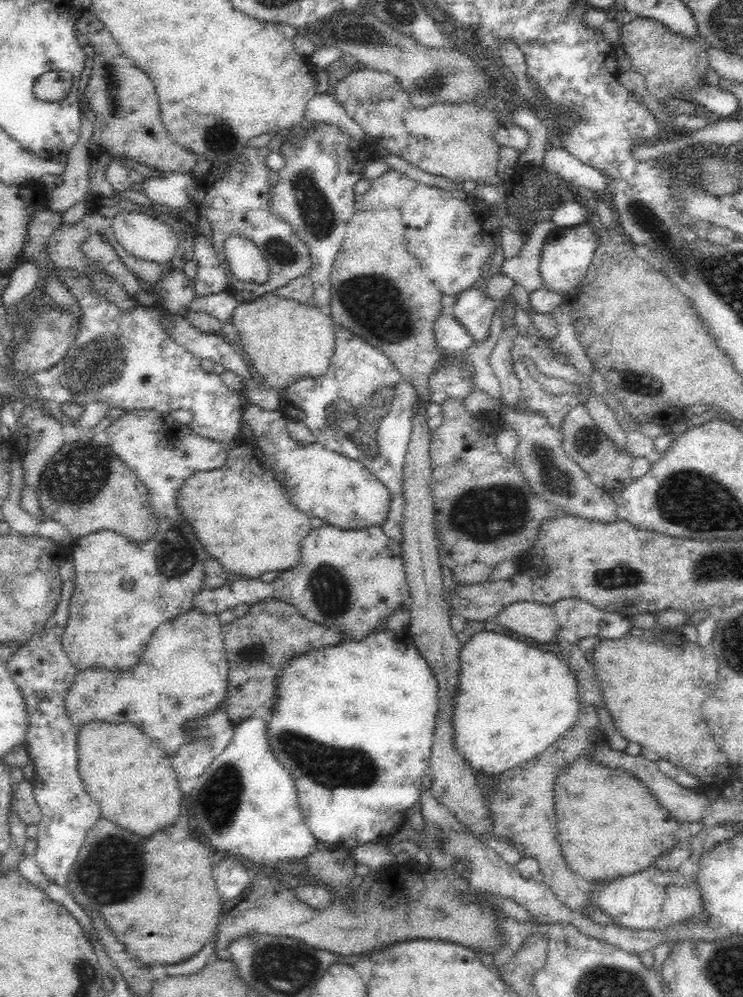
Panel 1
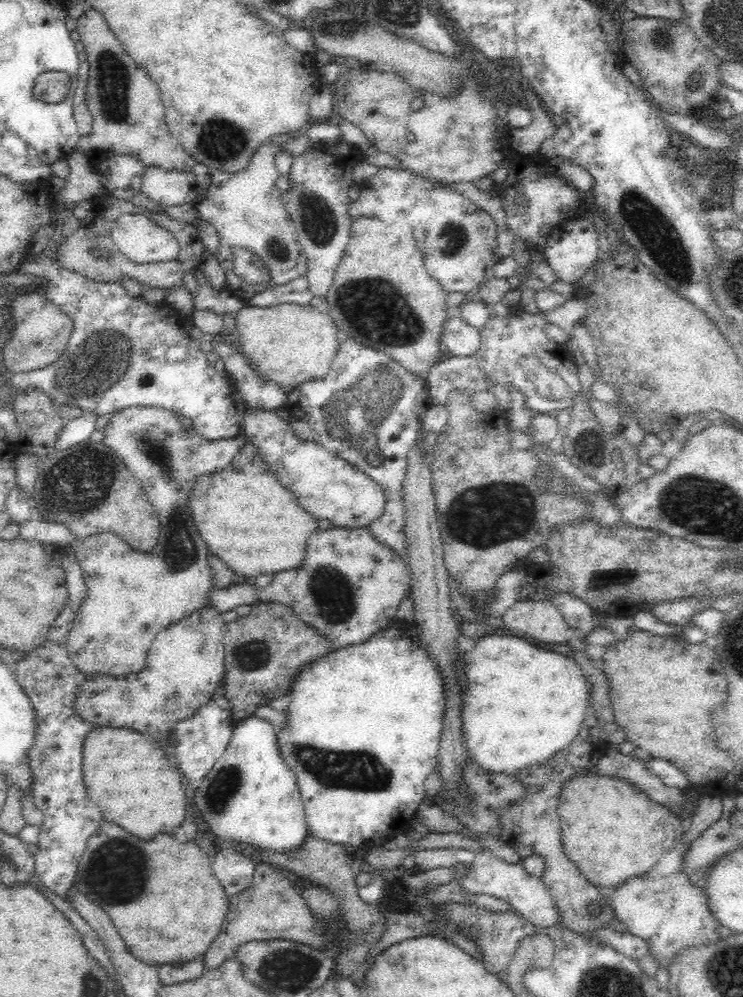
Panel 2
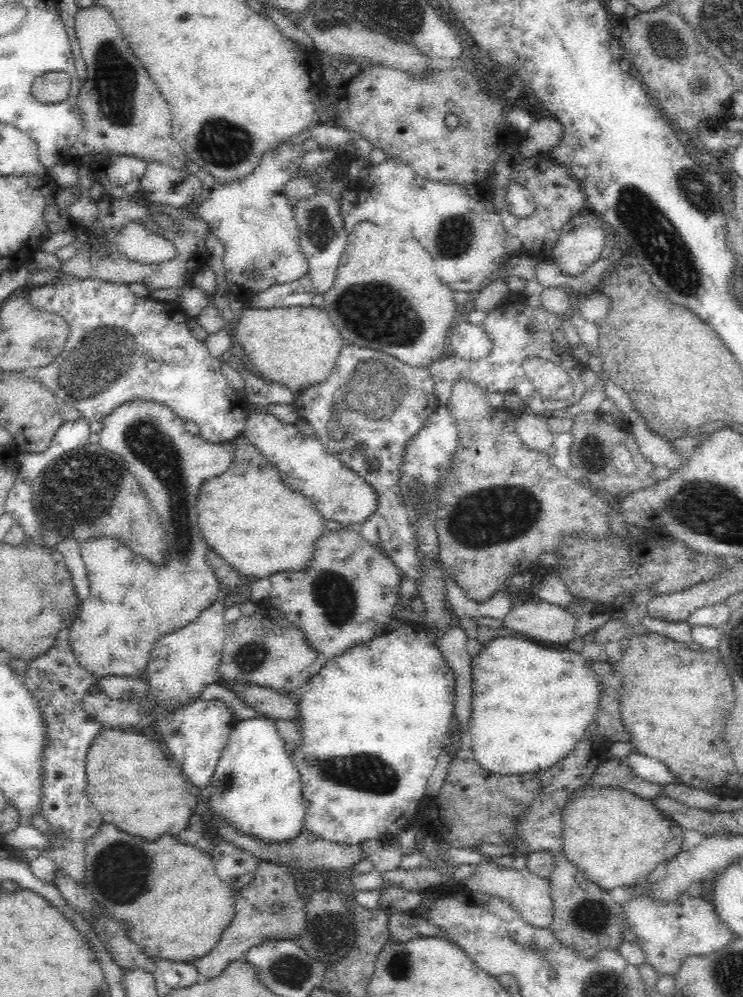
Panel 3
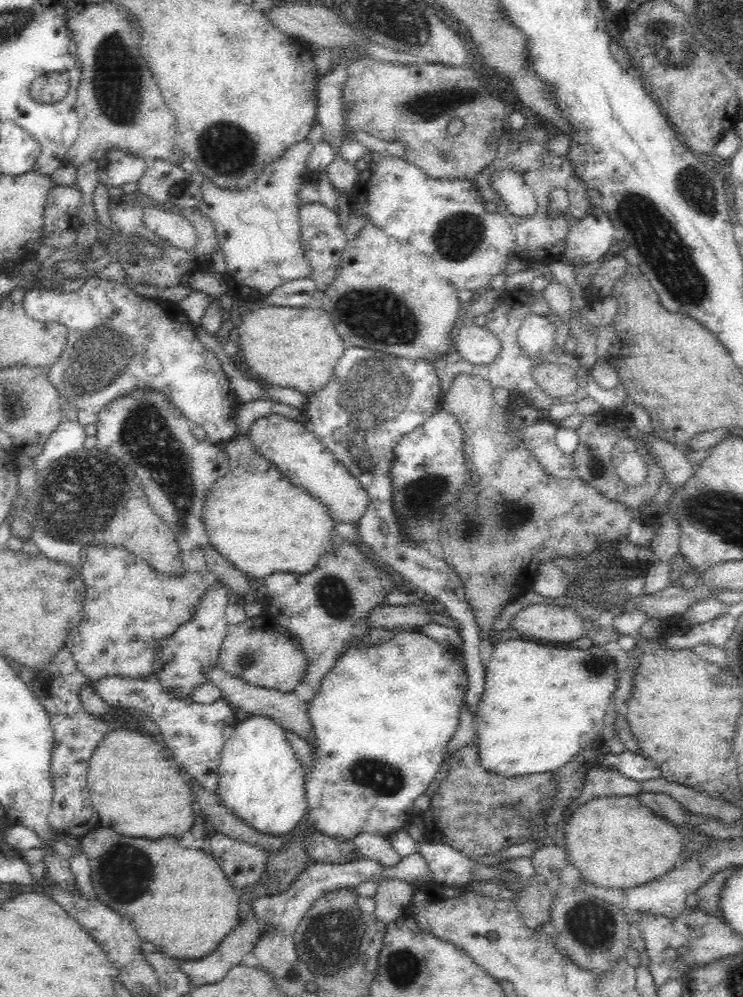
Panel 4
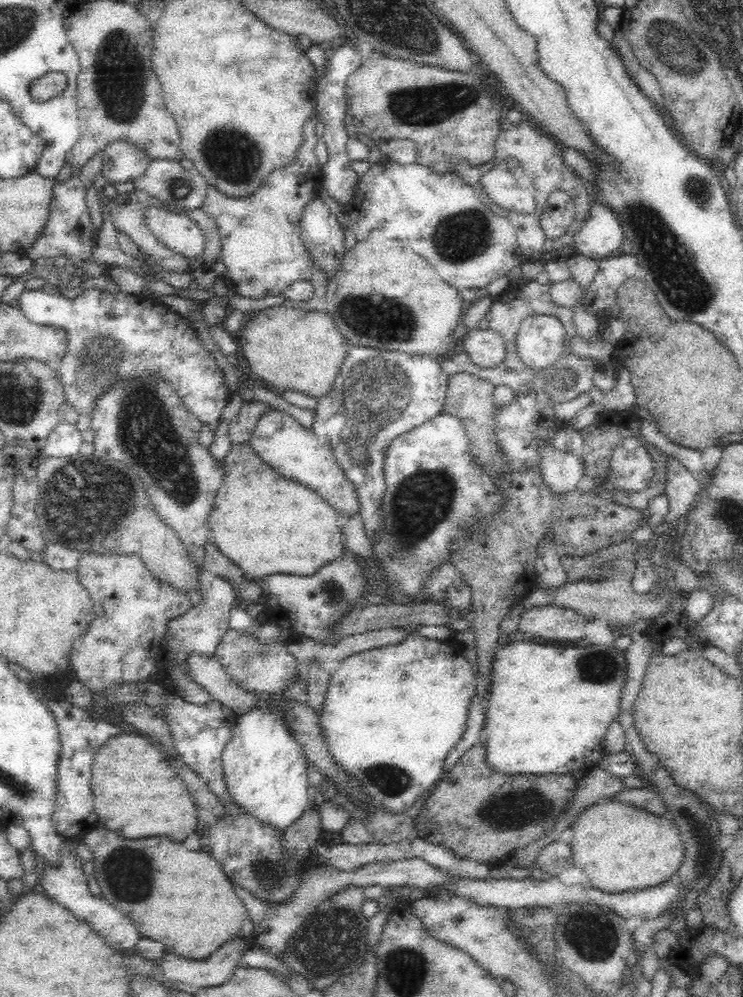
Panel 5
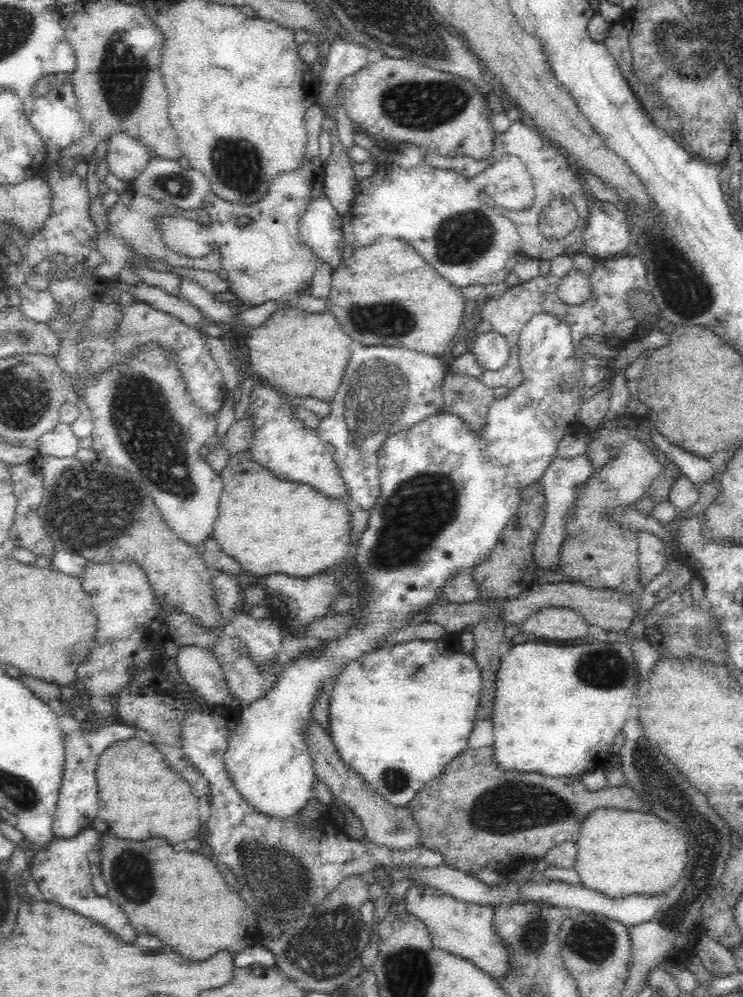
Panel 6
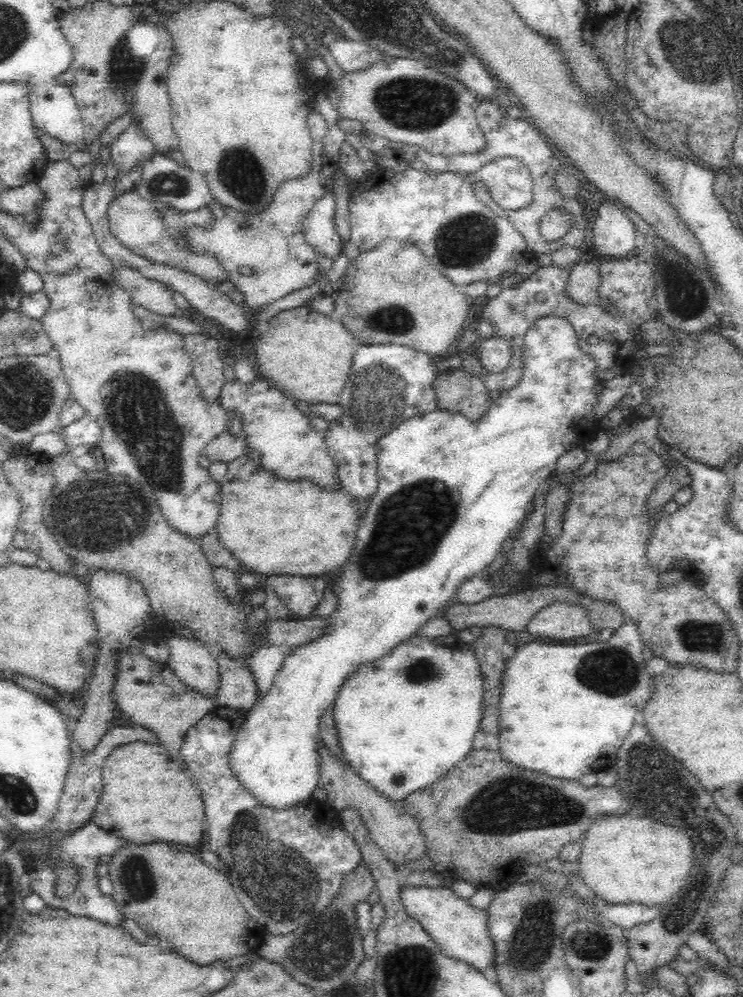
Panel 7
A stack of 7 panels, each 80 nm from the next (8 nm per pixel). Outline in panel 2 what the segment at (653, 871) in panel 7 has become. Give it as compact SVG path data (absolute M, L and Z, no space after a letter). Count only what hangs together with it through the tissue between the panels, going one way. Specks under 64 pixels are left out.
M595 771L578 773L562 785L557 813L561 823L561 842L565 856L588 882L607 891L626 884L629 878L650 872L663 855L680 845L685 832L685 824L675 813L654 802L636 785L620 777L600 776Z

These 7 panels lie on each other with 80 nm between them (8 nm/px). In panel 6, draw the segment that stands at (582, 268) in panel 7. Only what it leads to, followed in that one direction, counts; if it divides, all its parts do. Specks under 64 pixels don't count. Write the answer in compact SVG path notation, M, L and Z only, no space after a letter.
M575 267L571 268L569 272L561 278L558 285L557 298L563 300L566 304L581 305L592 296L592 273L585 272Z

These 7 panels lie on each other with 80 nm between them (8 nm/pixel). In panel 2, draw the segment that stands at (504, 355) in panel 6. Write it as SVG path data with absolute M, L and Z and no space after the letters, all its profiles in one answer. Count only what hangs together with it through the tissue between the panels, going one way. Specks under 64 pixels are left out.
M450 302L448 318L443 324L440 343L453 356L472 358L482 348L481 331L461 319L460 306Z

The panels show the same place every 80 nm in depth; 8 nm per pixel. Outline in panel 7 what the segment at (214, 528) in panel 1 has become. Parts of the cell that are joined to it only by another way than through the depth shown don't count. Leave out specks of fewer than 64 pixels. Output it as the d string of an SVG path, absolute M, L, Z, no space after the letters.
M247 454L227 462L227 473L220 491L222 498L215 531L235 558L260 578L274 574L319 577L342 566L352 554L356 528L362 516L358 516L360 500L346 492L326 492L310 480L280 480L258 466Z

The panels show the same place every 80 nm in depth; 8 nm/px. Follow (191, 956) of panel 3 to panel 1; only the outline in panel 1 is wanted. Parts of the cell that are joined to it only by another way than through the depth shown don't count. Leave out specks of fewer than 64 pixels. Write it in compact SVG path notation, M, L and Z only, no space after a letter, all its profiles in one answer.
M101 818L88 832L78 859L72 865L68 891L85 911L88 908L97 910L104 917L112 934L124 945L130 957L138 963L159 969L163 965L180 963L196 956L207 942L213 940L223 901L210 868L210 852L196 840L172 842L164 832L140 838Z

